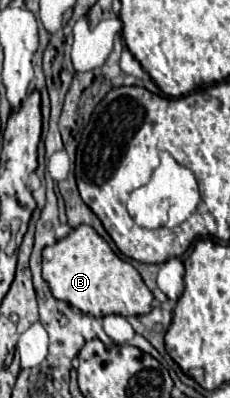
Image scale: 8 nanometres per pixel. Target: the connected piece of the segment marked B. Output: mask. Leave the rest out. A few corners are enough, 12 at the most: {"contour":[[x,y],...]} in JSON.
{"contour":[[90,225],[44,249],[54,297],[94,317],[144,315],[140,273]]}

